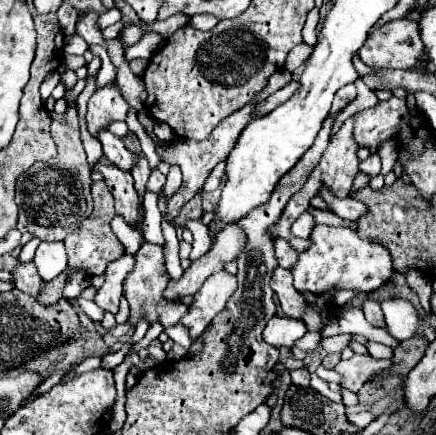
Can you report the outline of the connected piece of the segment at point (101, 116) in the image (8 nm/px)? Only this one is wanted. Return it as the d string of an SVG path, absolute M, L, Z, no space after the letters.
M116 84L96 90L94 96L88 100L88 112L86 112L86 128L90 136L98 138L98 134L112 122L124 120L128 108L130 106L126 106L126 100L122 98Z

